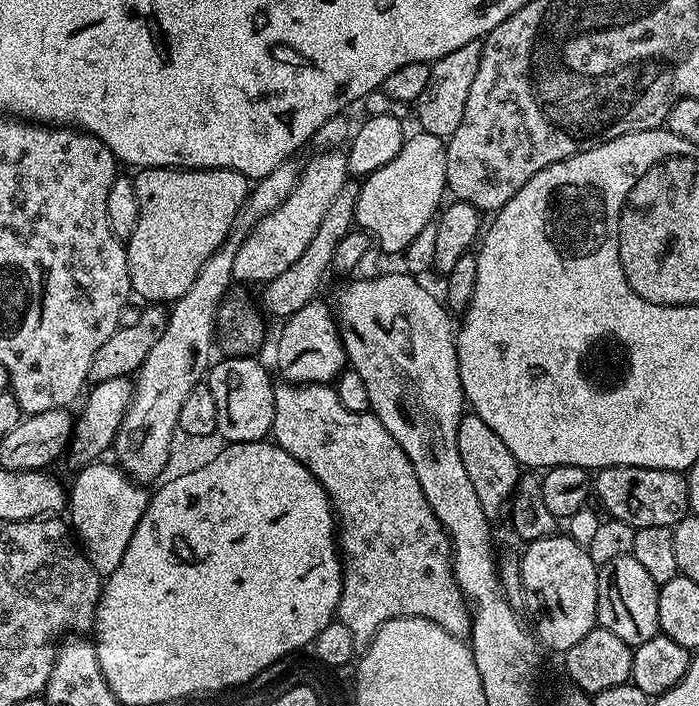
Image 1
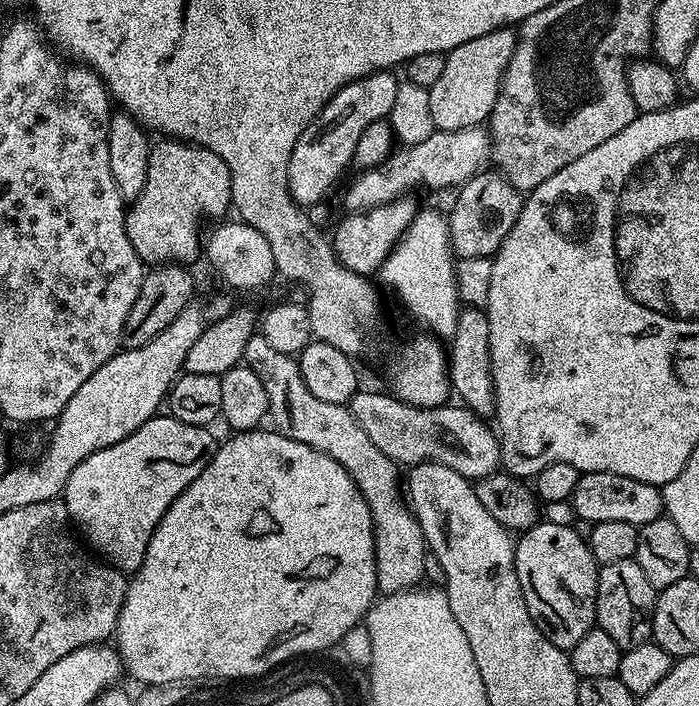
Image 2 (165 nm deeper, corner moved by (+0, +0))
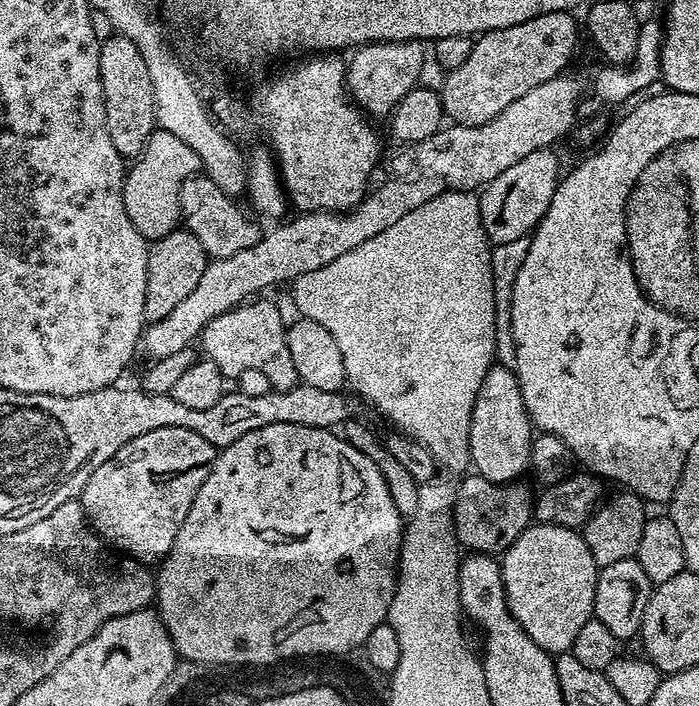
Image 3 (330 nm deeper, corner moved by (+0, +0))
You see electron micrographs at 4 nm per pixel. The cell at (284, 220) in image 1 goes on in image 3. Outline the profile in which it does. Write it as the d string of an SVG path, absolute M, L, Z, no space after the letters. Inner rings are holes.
M197 174L186 178L180 187L180 214L183 227L187 228L198 242L202 242L202 250L212 260L230 258L230 254L238 254L238 250L246 250L260 241L262 228L252 220L244 217L244 212L239 208L237 201L226 195L210 178Z

